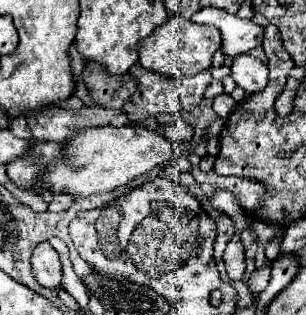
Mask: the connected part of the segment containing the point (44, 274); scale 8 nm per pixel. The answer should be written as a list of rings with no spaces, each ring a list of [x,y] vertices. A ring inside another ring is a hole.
[[[39,243],[31,253],[31,273],[35,281],[47,289],[61,287],[61,261],[57,251],[47,243]]]

